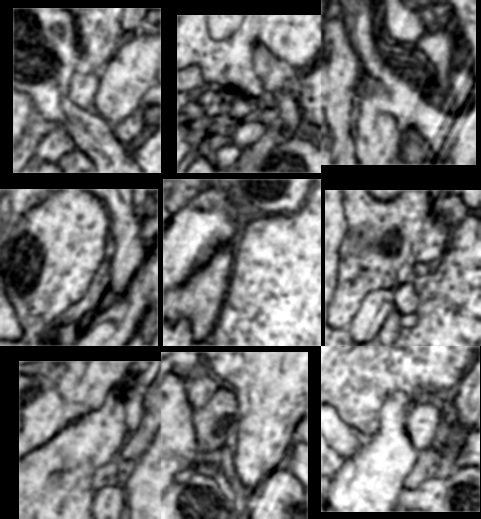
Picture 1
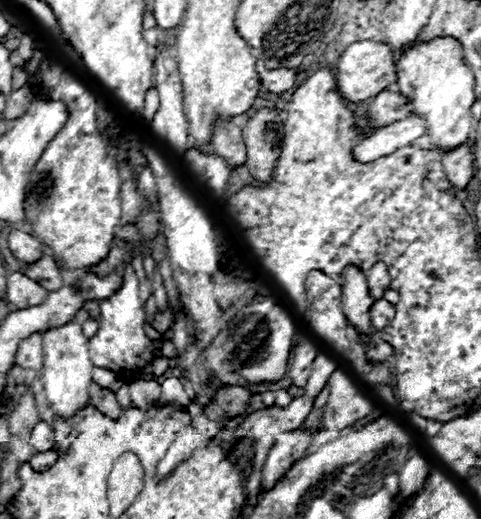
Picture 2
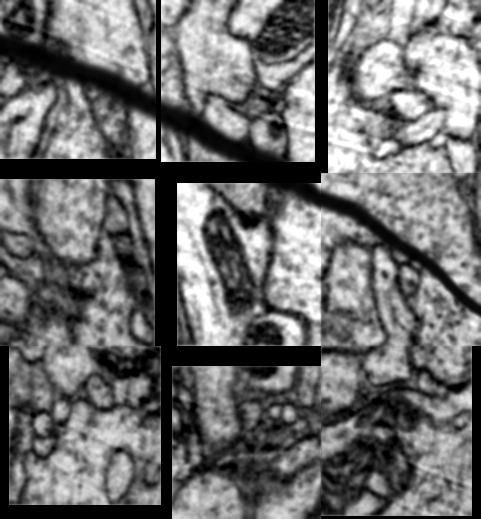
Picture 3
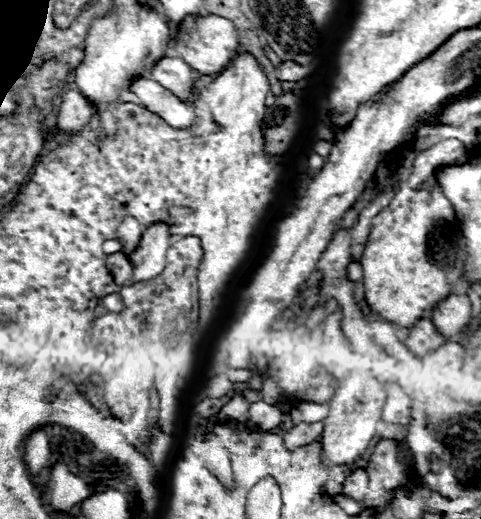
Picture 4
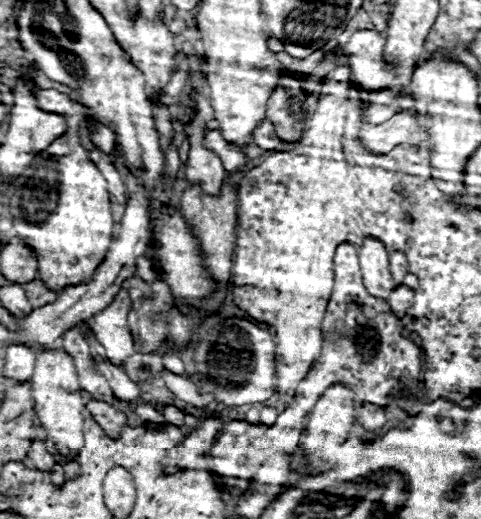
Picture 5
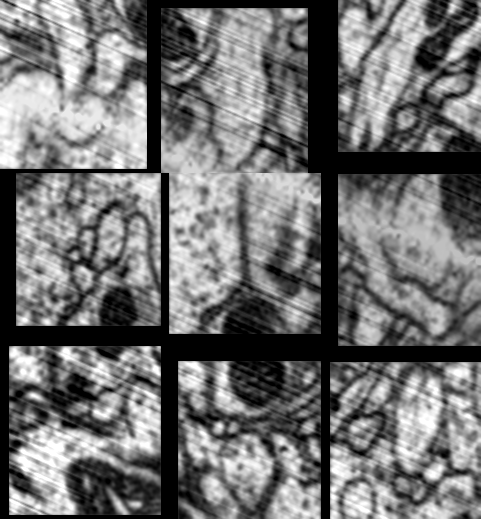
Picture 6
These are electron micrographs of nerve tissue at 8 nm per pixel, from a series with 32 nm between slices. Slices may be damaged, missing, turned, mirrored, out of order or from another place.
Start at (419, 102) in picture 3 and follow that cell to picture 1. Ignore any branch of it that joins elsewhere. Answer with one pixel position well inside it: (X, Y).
(325, 461)

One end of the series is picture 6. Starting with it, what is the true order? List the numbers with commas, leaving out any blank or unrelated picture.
6, 5, 1, 4, 2, 3

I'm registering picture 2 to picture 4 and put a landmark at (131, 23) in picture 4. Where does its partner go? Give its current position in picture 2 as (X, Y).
(436, 68)

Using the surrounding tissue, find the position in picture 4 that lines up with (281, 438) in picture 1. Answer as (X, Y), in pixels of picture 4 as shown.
(212, 107)

